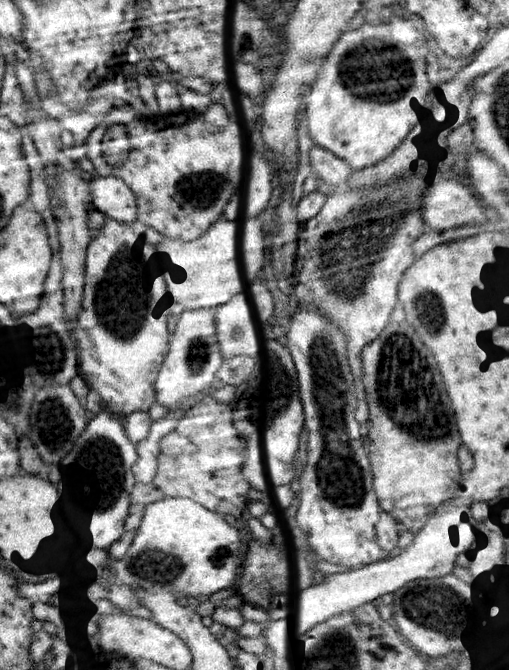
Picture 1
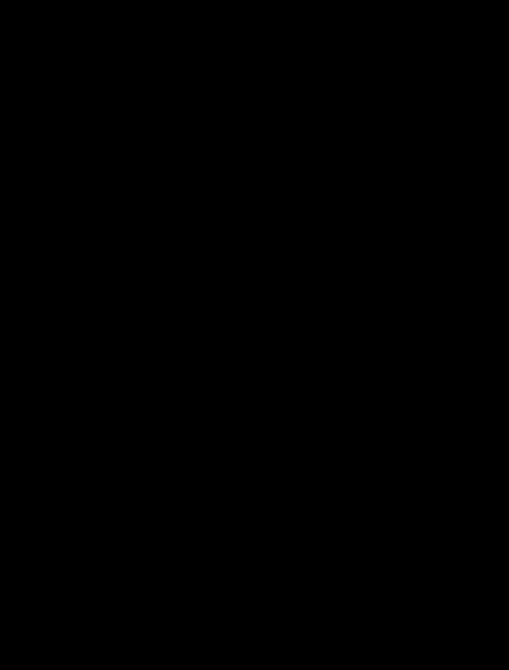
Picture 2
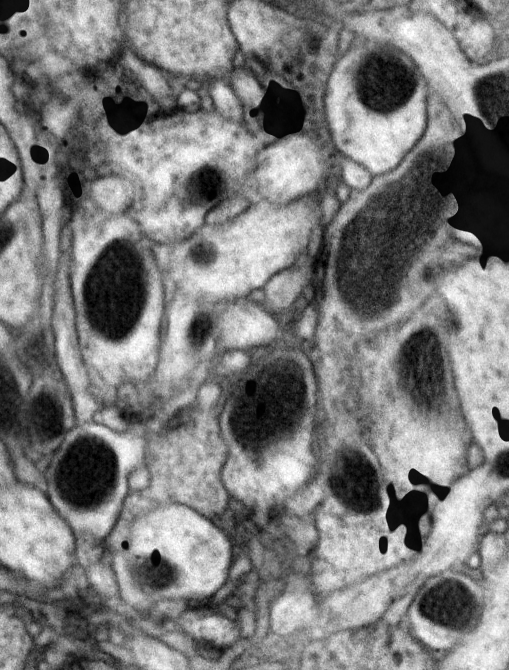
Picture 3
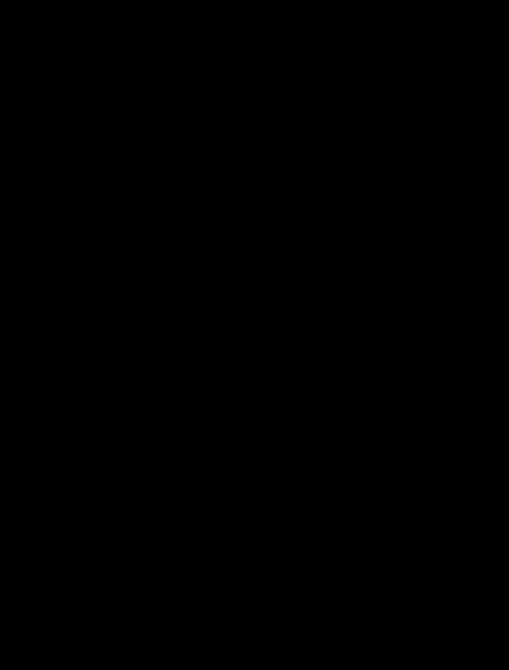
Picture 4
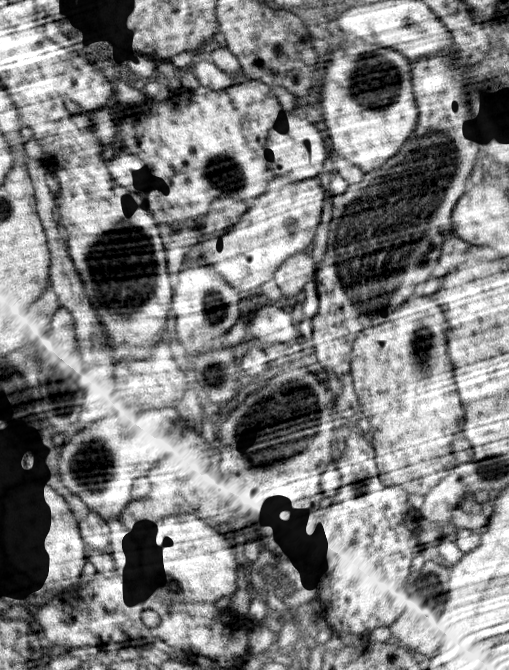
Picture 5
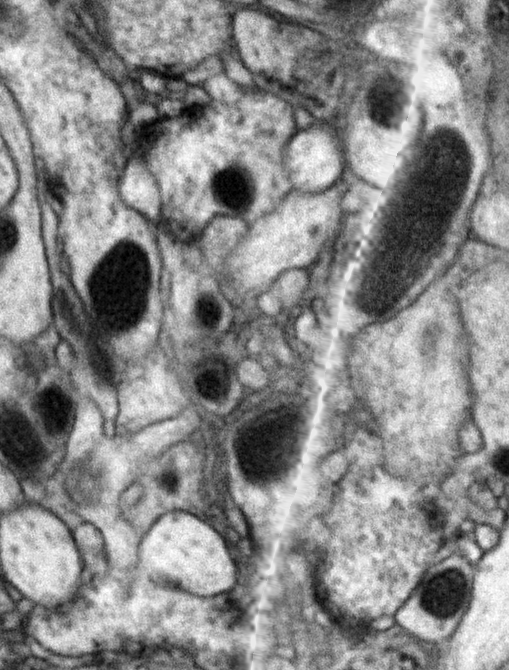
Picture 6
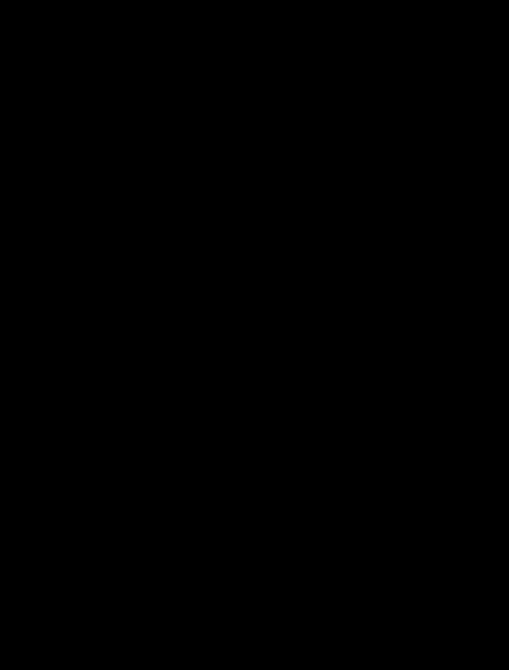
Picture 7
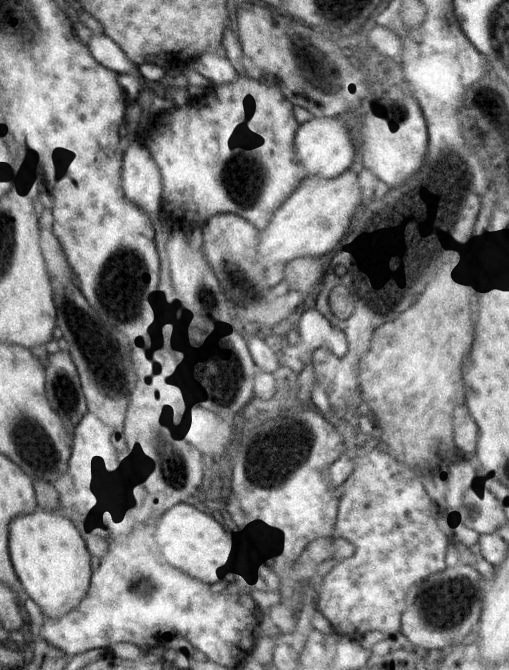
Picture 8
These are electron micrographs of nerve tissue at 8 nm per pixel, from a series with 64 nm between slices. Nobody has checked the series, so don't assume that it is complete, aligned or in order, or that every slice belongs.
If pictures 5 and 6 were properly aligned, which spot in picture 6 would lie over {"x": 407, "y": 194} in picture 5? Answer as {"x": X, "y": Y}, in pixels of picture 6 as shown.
{"x": 419, "y": 196}

